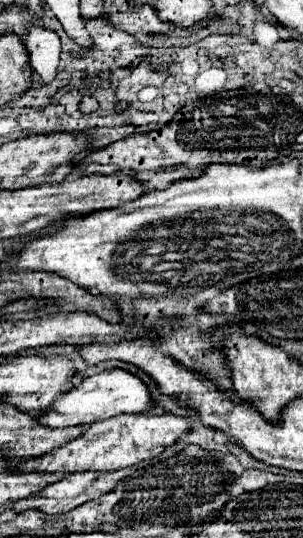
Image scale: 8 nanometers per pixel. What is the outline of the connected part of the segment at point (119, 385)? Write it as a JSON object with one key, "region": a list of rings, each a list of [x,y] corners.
{"region":[[[121,368],[105,370],[97,376],[85,378],[77,388],[73,388],[69,394],[63,394],[53,402],[53,406],[41,416],[41,424],[51,428],[63,428],[63,426],[79,426],[79,424],[91,424],[97,420],[105,420],[117,414],[131,414],[131,412],[149,412],[155,408],[155,400],[149,394],[147,384]]]}

